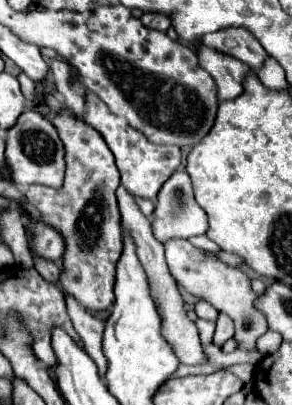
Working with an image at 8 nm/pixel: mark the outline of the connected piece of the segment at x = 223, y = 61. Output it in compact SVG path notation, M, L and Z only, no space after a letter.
M200 41L196 43L196 47L198 47L200 67L206 69L218 85L218 101L232 101L238 95L242 95L244 91L242 83L252 69L246 63L240 63L238 59L232 59L214 49L204 47Z

